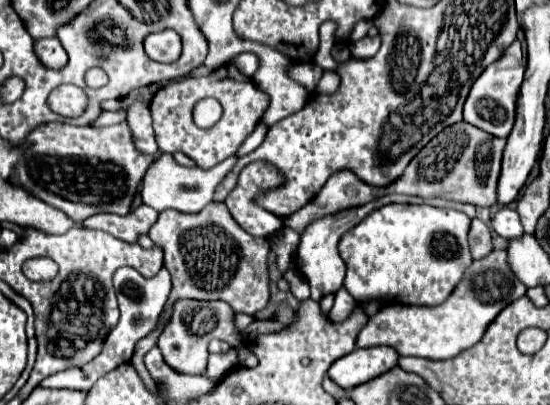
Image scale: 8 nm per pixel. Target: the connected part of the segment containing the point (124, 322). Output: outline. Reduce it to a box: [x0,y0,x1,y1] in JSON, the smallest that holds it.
[109,267,171,341]

